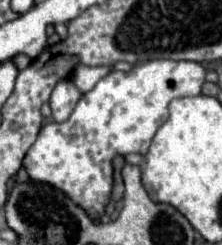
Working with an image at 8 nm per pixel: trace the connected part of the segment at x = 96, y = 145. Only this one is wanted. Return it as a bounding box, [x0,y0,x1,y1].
[24,59,204,219]

